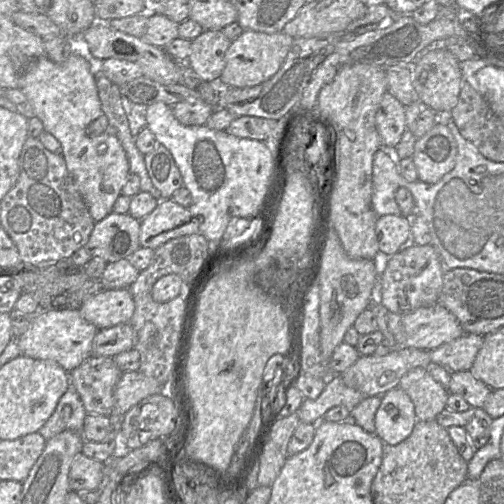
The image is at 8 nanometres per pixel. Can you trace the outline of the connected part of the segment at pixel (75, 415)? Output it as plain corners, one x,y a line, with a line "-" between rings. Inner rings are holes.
70,382
53,414
38,432
46,441
65,430
83,435
83,424
86,415
87,412
83,402
76,388

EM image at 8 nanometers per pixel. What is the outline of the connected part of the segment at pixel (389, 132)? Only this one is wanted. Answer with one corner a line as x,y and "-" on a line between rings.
388,91
383,95
376,114
376,127
382,147
393,151
406,130
405,106

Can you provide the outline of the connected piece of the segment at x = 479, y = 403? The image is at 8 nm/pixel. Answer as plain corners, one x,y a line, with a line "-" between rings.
458,371
451,373
447,391
461,396
472,408
483,408
492,390
470,371

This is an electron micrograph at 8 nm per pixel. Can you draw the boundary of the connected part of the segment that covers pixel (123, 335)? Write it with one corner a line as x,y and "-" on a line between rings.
129,323
101,329
93,339
91,357
114,357
135,348
136,343
136,332

